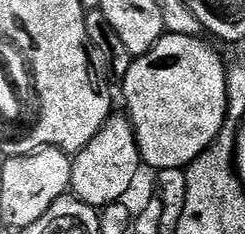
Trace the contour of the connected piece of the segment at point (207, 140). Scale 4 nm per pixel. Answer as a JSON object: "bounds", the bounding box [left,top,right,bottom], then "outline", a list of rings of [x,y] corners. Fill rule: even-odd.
{"bounds":[122,33,229,172],"outline":[[[165,33],[145,55],[137,55],[133,58],[130,69],[122,81],[122,87],[124,87],[124,99],[128,102],[126,113],[132,121],[132,127],[136,130],[136,140],[140,146],[141,160],[147,166],[149,163],[150,166],[156,167],[155,170],[157,172],[174,170],[176,168],[187,168],[211,143],[216,142],[220,138],[222,132],[225,130],[226,120],[228,118],[228,72],[229,68],[227,66],[224,67],[223,57],[200,35],[169,35]]]}

